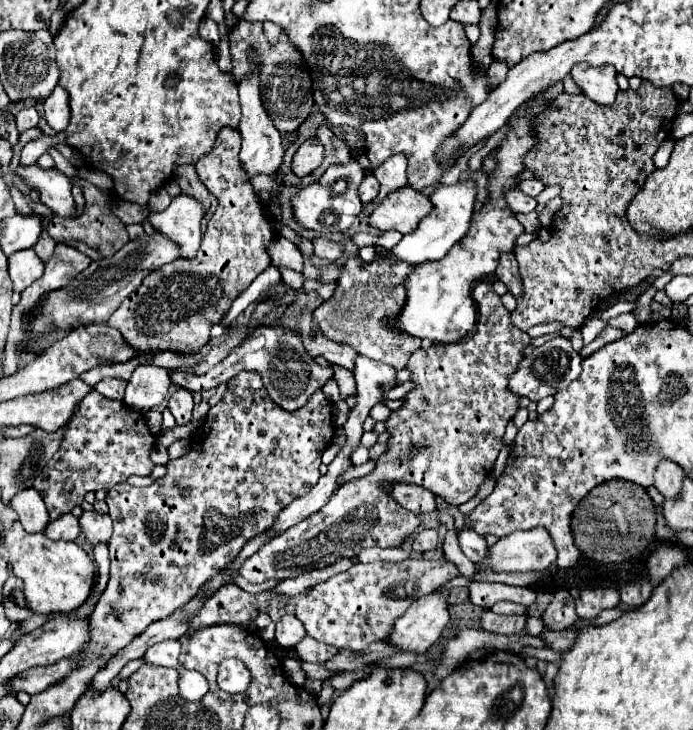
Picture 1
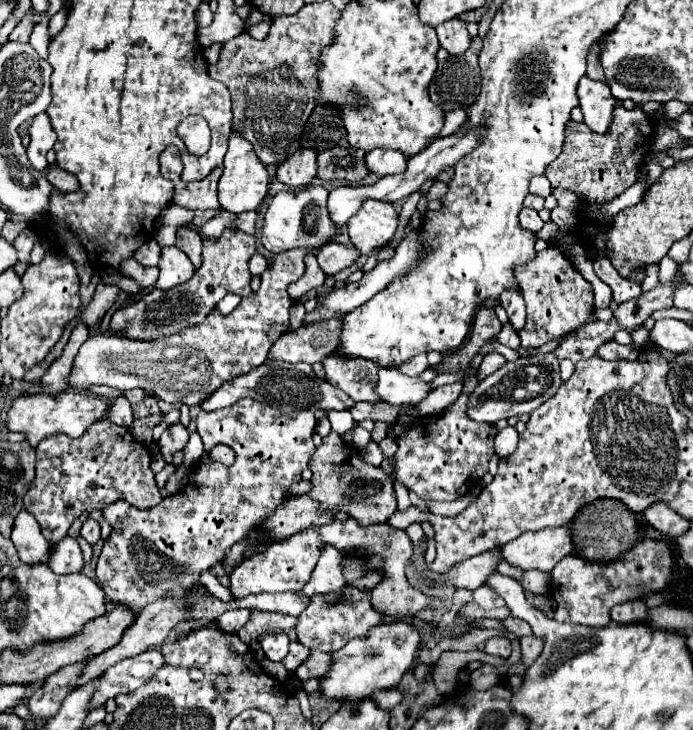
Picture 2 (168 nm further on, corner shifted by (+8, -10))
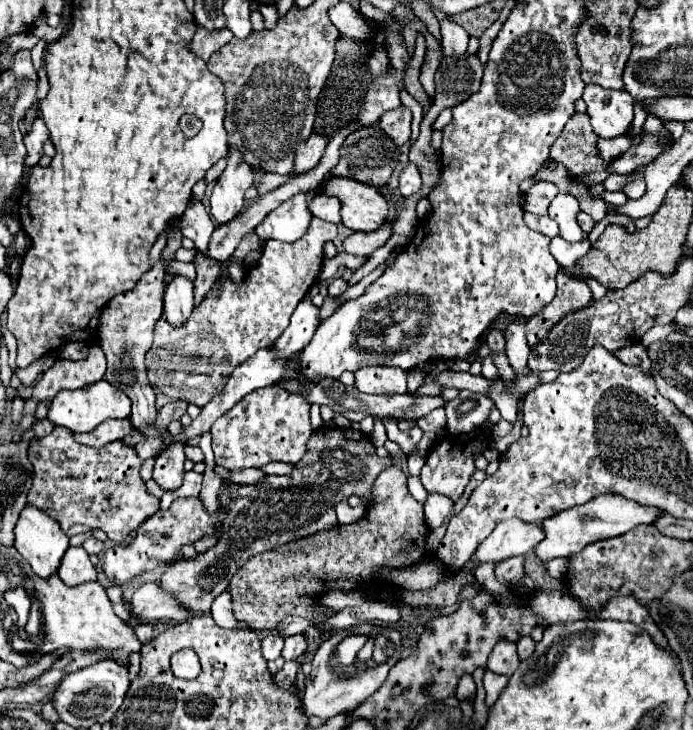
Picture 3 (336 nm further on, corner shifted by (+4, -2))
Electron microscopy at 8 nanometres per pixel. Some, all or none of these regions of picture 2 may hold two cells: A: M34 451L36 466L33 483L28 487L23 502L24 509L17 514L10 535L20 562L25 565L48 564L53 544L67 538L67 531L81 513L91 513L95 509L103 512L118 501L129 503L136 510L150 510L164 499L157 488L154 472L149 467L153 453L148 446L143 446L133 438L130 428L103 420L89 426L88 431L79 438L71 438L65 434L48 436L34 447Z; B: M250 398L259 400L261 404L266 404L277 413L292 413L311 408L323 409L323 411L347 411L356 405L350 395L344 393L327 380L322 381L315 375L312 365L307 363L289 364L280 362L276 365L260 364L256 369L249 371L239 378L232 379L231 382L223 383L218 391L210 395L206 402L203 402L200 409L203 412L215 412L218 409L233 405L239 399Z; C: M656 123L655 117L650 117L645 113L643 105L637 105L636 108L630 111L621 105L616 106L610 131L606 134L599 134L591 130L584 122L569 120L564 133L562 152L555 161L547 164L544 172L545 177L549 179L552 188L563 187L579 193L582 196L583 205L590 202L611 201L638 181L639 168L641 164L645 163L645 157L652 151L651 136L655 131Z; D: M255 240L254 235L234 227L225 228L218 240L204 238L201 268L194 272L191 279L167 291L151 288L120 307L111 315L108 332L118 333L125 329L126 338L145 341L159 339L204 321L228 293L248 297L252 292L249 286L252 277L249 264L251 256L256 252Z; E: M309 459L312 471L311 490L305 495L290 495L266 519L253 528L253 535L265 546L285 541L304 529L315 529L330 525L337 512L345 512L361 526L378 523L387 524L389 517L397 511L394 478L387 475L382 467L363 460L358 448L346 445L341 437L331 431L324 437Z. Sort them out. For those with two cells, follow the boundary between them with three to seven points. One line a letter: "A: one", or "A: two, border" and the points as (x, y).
A: two, border (24, 509), (34, 518), (42, 534), (52, 544)
B: one
C: one
D: one
E: one

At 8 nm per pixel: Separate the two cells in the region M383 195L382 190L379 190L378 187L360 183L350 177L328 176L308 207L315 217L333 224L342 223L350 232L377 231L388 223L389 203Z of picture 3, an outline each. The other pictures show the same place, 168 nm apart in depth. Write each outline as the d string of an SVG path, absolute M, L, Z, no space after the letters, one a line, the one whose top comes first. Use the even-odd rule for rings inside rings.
M328 176L320 190L339 199L342 225L350 232L377 231L388 223L389 203L378 187L350 177Z
M320 190L315 199L312 199L311 203L308 204L308 207L312 215L323 219L323 221L333 224L342 223L342 204L340 204L339 199L334 195L326 195L326 193L322 193Z

